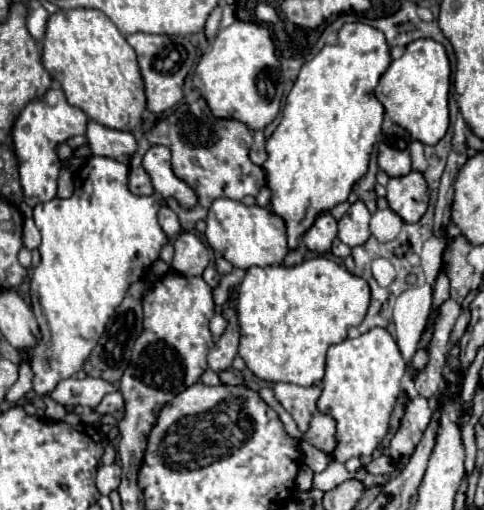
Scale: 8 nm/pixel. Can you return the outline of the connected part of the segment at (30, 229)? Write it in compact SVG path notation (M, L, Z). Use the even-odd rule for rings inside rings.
M33 218L25 220L25 226L23 226L23 244L25 244L29 250L33 250L33 248L39 246L39 242L41 242L41 236L39 236L39 230L37 230Z

